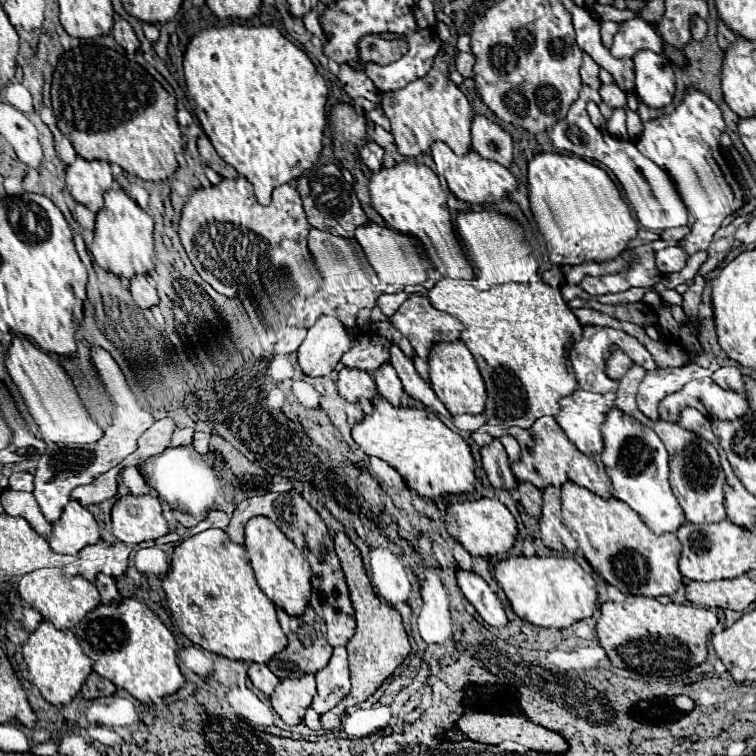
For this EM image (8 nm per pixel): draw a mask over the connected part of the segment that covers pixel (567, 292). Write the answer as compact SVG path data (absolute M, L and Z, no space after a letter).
M565 283L565 285L561 287L561 295L563 295L565 301L571 301L571 299L575 299L575 297L581 297L581 299L587 299L587 297L589 297L579 285L571 285L571 283Z

